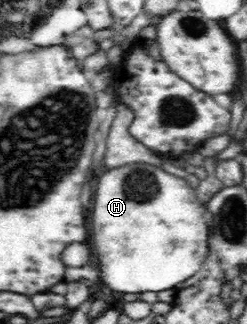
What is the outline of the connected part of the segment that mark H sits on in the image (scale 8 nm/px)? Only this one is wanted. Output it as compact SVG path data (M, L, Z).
M131 163L105 172L93 196L91 232L93 246L97 250L101 280L115 292L161 292L177 288L179 282L191 278L207 256L210 238L207 206L197 199L195 189L180 178L167 173L161 167L147 163Z

